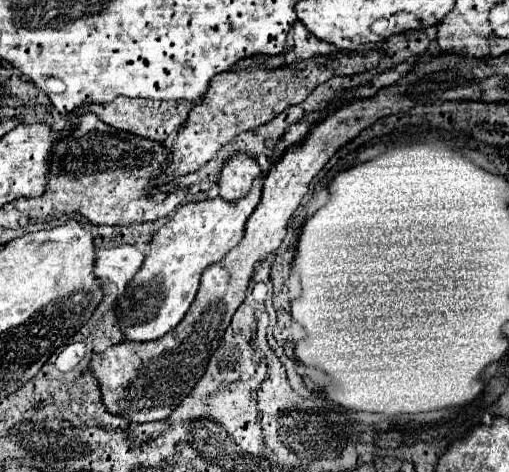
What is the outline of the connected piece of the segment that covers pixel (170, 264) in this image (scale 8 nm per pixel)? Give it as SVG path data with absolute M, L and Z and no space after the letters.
M264 174L238 202L226 202L224 198L216 196L180 206L176 214L152 236L150 254L146 254L144 264L134 276L134 282L130 280L116 304L116 316L126 340L156 340L176 328L198 292L202 272L214 262L222 260L226 252L242 240L244 224L260 202L262 180Z

